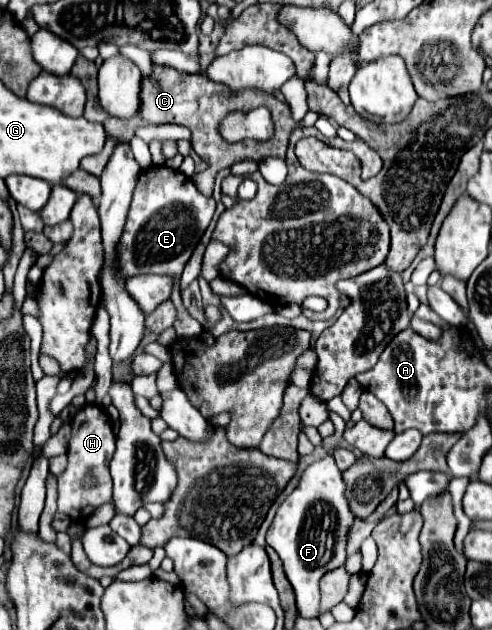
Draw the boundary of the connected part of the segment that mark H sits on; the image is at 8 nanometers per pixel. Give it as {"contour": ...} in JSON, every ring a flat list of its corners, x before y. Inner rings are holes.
{"contour":[[86,404,72,420,72,438,68,444,68,468,58,478,58,510,70,516,72,520,88,518,98,506,110,502,112,480,110,480,110,456,114,454,116,436,112,432,110,416,104,408,96,404],[92,476,94,486,86,488,84,478]]}

